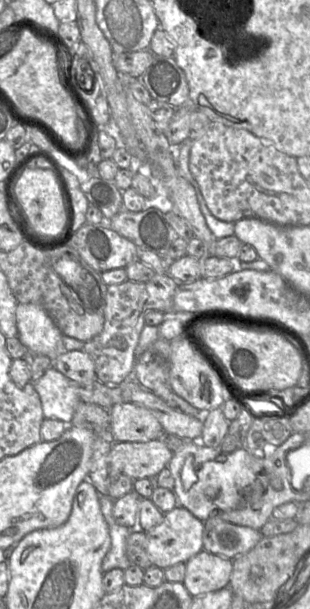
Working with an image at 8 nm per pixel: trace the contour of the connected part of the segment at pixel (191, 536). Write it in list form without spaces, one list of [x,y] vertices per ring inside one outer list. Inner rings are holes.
[[[177,506],[165,513],[163,521],[147,531],[147,552],[153,566],[163,570],[178,563],[186,563],[203,550],[204,522],[188,509]]]

